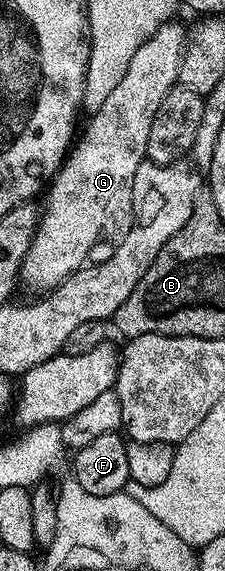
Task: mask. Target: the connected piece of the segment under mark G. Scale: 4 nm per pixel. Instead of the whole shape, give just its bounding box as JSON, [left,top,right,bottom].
[21,20,187,288]

